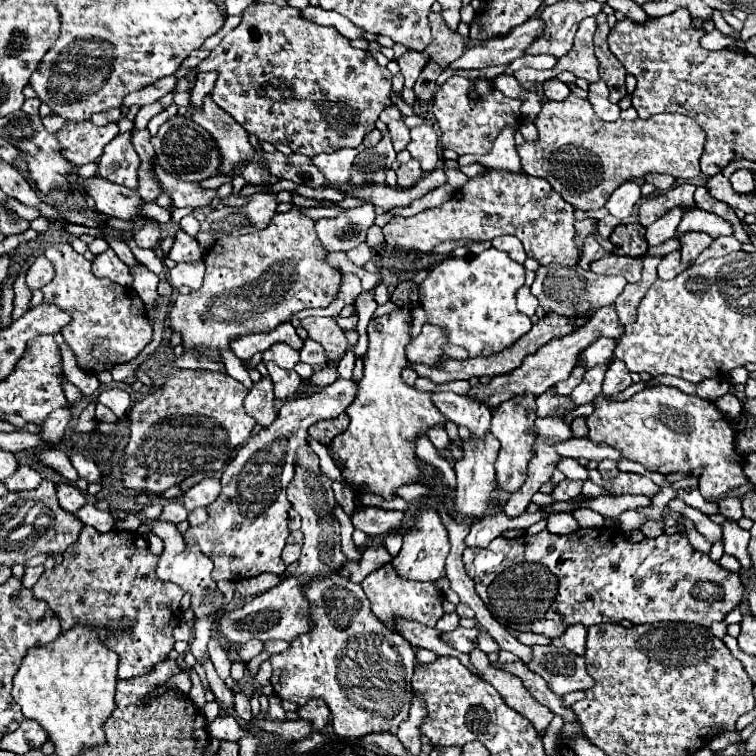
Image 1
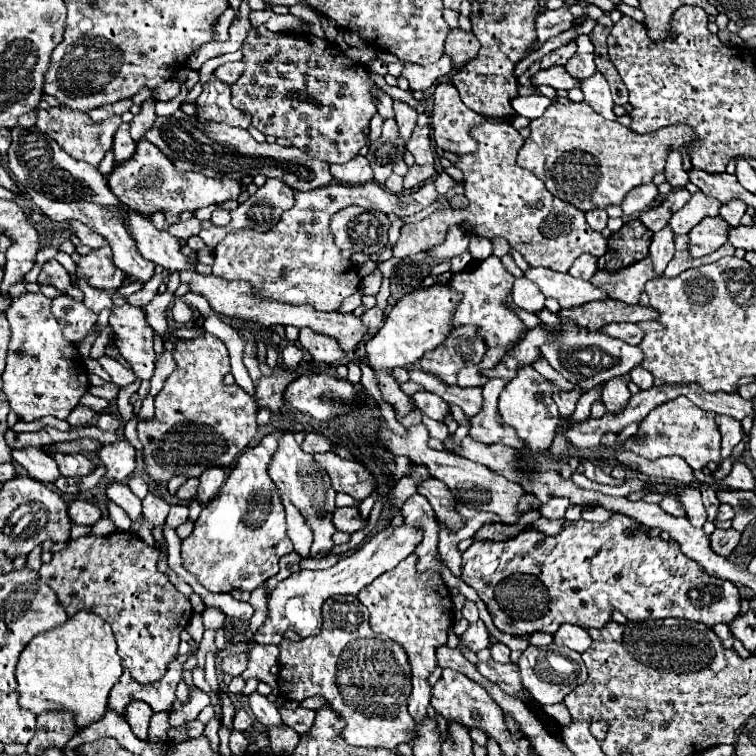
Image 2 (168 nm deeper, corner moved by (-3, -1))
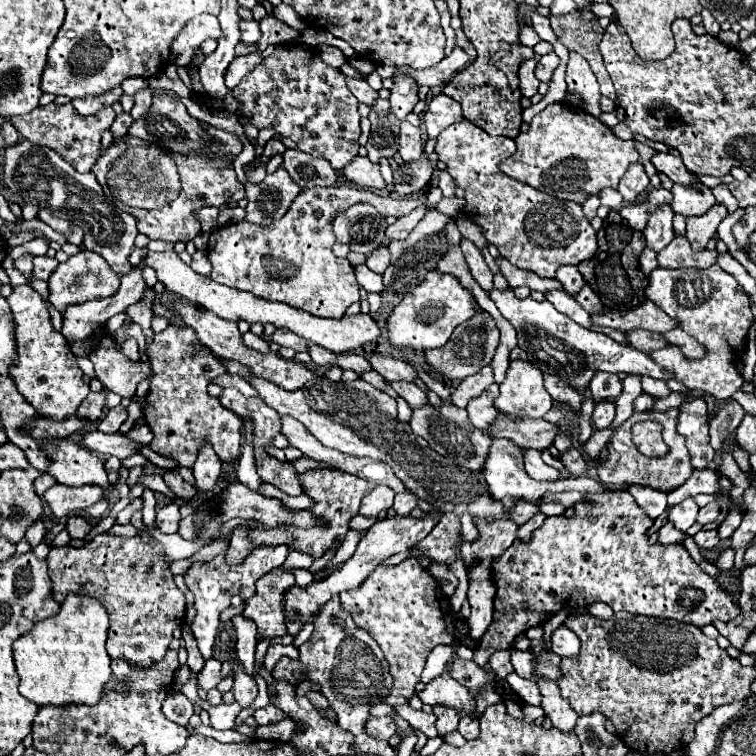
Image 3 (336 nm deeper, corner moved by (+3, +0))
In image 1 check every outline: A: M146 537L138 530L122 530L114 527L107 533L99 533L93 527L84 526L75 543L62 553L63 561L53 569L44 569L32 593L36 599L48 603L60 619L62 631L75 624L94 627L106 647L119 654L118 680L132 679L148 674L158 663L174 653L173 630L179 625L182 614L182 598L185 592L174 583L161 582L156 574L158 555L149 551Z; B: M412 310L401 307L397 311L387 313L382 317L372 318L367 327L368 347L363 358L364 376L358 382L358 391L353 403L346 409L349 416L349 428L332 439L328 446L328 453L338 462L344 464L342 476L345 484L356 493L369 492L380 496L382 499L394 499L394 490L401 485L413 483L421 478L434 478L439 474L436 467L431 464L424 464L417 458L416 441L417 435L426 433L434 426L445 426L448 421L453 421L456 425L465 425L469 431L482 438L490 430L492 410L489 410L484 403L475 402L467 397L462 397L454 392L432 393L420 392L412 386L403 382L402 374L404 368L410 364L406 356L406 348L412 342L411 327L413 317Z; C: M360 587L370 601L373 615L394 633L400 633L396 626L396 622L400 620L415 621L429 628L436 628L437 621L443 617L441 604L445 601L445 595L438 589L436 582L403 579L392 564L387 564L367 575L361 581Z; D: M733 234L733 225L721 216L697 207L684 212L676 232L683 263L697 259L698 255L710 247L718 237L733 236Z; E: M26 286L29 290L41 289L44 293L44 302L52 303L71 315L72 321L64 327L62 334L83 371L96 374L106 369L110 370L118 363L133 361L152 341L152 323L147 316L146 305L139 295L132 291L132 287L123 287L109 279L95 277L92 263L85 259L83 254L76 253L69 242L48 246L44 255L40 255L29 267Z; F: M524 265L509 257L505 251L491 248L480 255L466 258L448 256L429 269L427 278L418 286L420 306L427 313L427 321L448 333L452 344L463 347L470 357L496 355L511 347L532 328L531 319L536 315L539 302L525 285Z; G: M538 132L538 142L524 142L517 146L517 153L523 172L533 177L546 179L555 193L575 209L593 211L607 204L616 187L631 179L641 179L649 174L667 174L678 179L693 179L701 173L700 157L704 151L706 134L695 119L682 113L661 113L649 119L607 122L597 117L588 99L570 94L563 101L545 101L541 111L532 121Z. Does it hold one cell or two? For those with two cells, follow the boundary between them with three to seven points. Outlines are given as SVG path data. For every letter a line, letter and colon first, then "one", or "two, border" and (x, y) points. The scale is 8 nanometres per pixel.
A: one
B: two, border (433, 395), (431, 401), (447, 419)
C: one
D: two, border (679, 238), (689, 230), (699, 230), (707, 233), (713, 240)
E: two, border (44, 255), (53, 265), (54, 274), (42, 289)
F: two, border (524, 284), (514, 295), (515, 305), (529, 317)
G: one

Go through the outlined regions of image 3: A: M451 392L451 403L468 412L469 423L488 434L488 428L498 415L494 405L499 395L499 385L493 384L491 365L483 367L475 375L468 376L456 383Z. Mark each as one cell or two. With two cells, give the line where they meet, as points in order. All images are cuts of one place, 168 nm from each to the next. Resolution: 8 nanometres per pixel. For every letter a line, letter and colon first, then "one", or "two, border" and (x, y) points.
A: two, border (492, 384), (477, 396), (474, 396), (465, 405), (465, 408)

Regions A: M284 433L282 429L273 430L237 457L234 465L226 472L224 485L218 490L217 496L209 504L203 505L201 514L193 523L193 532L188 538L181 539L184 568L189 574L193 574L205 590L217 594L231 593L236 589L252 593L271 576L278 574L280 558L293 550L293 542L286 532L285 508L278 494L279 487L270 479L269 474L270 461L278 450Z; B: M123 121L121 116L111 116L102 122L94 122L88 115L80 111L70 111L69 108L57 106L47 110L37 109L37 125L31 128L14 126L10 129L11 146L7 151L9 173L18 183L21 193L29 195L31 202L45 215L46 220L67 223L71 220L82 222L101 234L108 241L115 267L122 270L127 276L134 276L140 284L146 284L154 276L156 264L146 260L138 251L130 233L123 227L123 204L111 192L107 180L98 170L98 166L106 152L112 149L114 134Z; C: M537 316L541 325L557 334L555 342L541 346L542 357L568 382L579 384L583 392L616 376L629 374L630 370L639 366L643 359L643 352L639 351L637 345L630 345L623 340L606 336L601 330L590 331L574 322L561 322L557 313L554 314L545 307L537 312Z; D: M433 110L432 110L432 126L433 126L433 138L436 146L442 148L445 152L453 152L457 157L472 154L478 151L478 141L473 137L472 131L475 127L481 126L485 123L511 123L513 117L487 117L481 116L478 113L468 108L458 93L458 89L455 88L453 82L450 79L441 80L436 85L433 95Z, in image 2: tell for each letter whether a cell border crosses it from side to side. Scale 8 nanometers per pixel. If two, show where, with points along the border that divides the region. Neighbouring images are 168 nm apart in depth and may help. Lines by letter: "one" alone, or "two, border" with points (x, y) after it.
A: one
B: two, border (36, 126), (45, 131), (70, 155), (96, 167)
C: one
D: one

